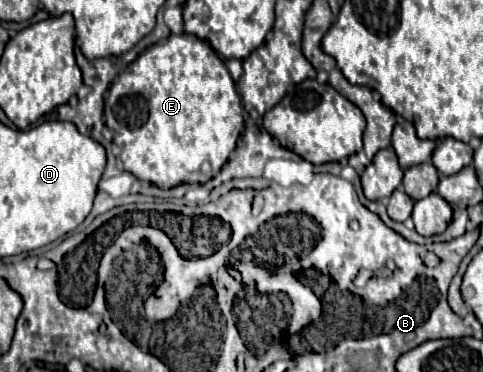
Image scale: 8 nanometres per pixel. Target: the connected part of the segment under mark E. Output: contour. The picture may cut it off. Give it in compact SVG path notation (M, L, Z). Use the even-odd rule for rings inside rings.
M181 33L151 45L117 77L109 87L109 97L105 97L105 125L115 133L113 143L121 149L119 157L125 171L161 189L171 189L181 183L205 183L209 177L201 173L203 163L211 165L213 175L219 173L229 153L235 149L245 121L241 97L223 59L209 41Z

